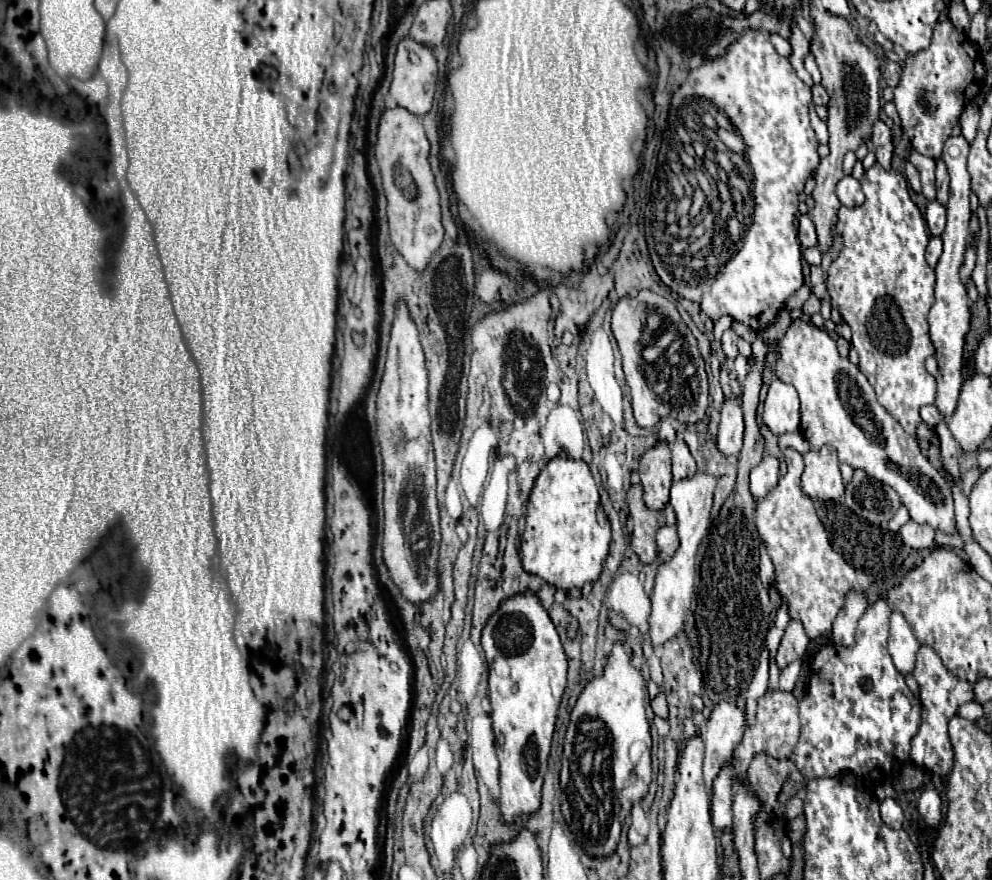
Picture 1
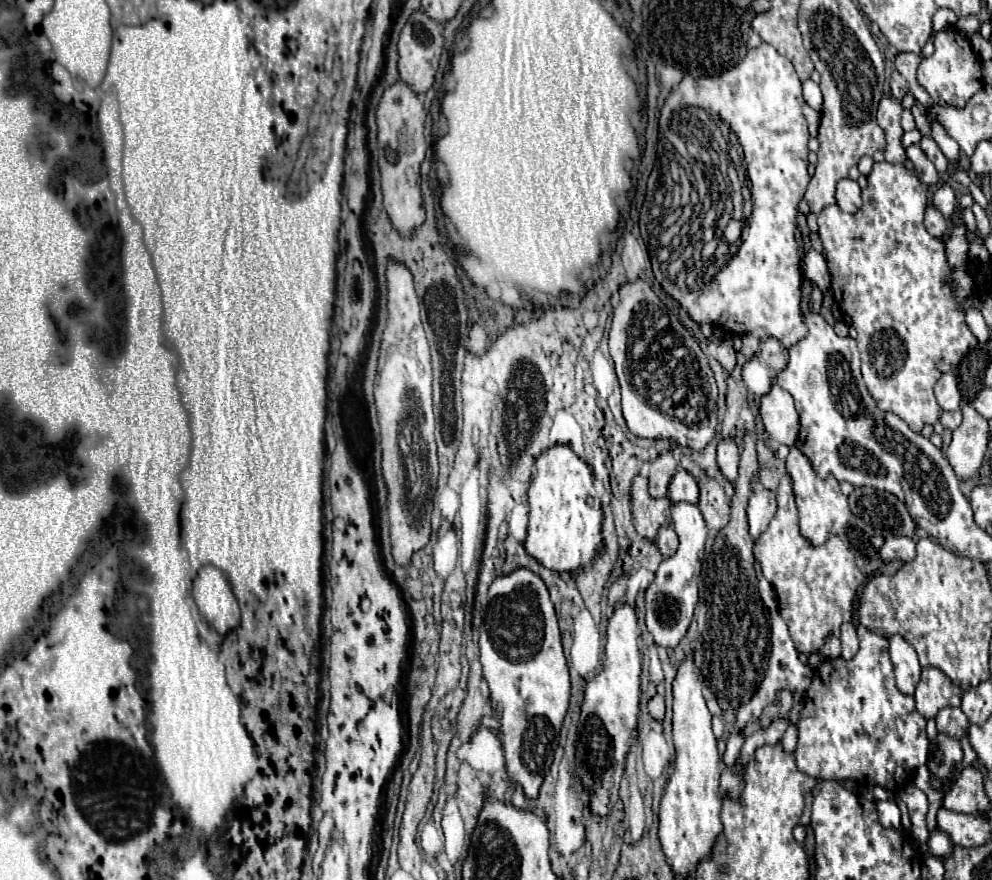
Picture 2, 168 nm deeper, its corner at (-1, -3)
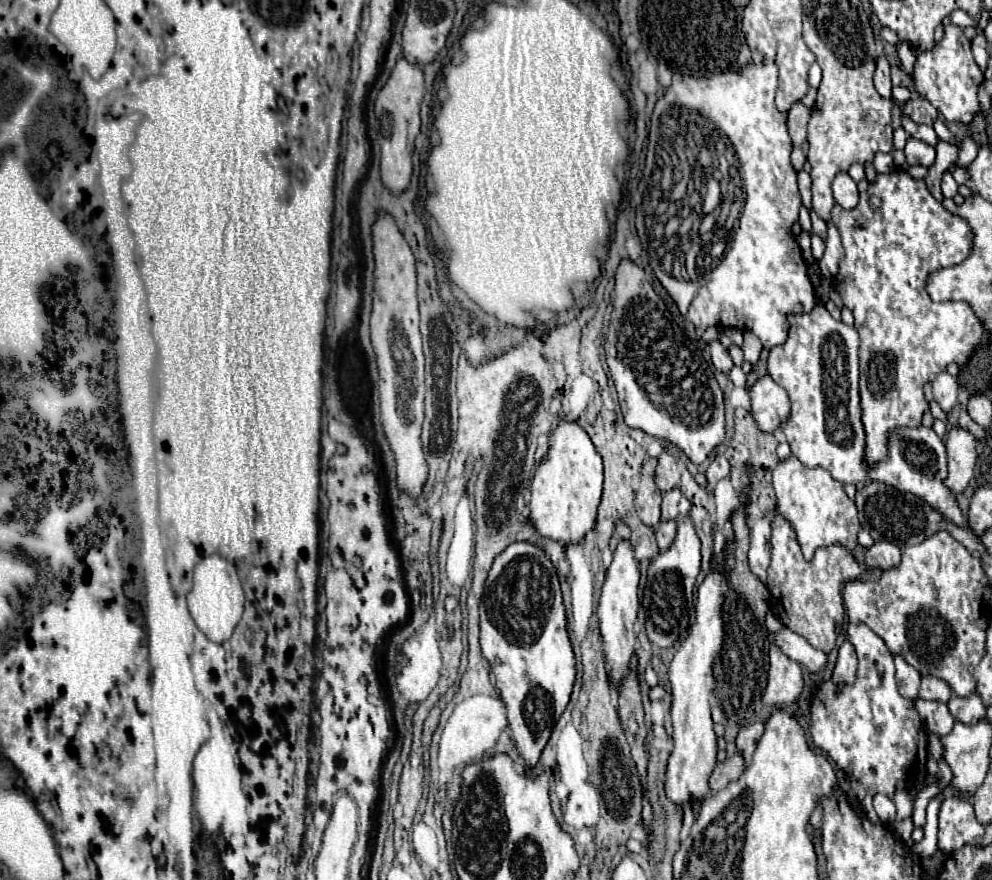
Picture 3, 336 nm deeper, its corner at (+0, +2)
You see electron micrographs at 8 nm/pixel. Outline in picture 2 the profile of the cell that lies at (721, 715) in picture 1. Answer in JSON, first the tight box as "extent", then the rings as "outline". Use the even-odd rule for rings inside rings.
{"extent":[734,561,812,733],"outline":[[[755,561],[754,568],[756,577],[758,577],[759,593],[762,595],[762,601],[764,601],[764,605],[768,608],[770,615],[769,620],[772,629],[770,638],[771,650],[768,657],[768,671],[766,671],[766,677],[764,677],[762,685],[758,687],[758,691],[754,693],[754,697],[752,697],[746,705],[742,705],[742,707],[736,711],[736,727],[734,727],[736,733],[738,733],[746,723],[758,721],[760,713],[764,711],[764,707],[768,707],[770,703],[774,703],[774,701],[776,701],[776,695],[778,695],[782,689],[788,689],[790,693],[796,693],[796,691],[802,693],[802,691],[806,691],[806,689],[810,687],[810,681],[812,681],[812,669],[806,667],[806,665],[798,659],[798,651],[796,651],[794,643],[792,643],[790,633],[788,633],[788,625],[786,625],[786,621],[780,617],[777,595],[774,593],[774,589],[772,589],[772,585],[764,579],[758,561]]]}

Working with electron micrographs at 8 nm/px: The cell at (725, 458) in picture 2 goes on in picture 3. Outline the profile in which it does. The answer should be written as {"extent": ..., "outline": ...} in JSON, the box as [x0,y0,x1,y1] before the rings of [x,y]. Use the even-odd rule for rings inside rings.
{"extent":[707,454,731,490],"outline":[[[717,454],[717,456],[715,456],[715,460],[713,460],[713,462],[709,464],[709,468],[707,468],[709,490],[713,490],[713,486],[715,486],[719,480],[727,478],[727,476],[729,476],[729,472],[731,472],[729,460],[727,460],[723,454]]]}

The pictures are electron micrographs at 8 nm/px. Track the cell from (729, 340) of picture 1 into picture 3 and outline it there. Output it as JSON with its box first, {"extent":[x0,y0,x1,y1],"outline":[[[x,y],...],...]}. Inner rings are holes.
{"extent":[709,340,733,374],"outline":[[[713,340],[713,342],[709,344],[709,348],[711,348],[711,360],[713,360],[713,366],[715,366],[719,372],[729,374],[729,370],[733,368],[733,360],[731,360],[727,348],[723,348],[719,340]]]}

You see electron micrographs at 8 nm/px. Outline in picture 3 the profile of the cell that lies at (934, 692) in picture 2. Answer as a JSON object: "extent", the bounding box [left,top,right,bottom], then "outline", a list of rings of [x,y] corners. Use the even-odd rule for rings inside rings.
{"extent":[919,676,951,702],"outline":[[[923,676],[921,678],[921,688],[919,688],[919,698],[921,700],[939,700],[939,702],[949,702],[951,698],[951,686],[935,676]]]}

